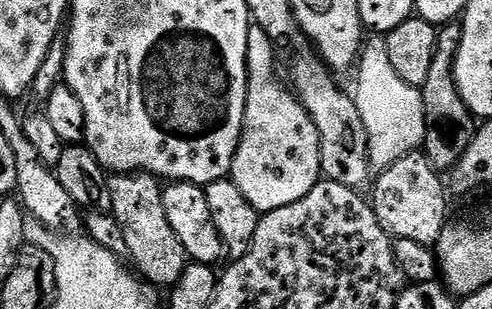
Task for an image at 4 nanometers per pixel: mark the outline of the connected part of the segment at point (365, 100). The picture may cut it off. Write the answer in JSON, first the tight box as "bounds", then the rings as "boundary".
{"bounds":[354,37,423,172],"boundary":[[[372,37],[363,44],[358,56],[359,67],[354,98],[358,113],[362,113],[362,125],[366,125],[368,162],[377,172],[381,172],[423,144],[423,97],[421,88],[406,85],[406,81],[394,73],[394,65],[390,65],[390,53],[386,53],[384,37]]]}

